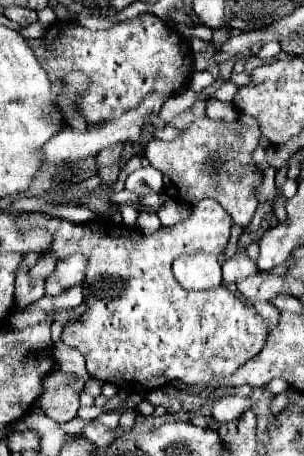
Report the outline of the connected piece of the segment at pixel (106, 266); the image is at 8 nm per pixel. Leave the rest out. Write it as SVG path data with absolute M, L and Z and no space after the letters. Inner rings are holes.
M215 199L199 201L193 207L189 219L173 227L161 227L151 235L145 235L125 225L111 225L111 223L105 225L103 219L73 225L71 221L65 219L45 219L39 217L39 213L31 213L19 217L17 221L17 227L23 231L33 225L45 227L53 235L51 251L55 253L57 259L69 257L73 253L83 253L89 261L87 277L83 283L85 303L89 311L81 317L79 323L67 325L63 329L61 339L67 345L73 345L75 349L81 351L81 355L87 361L87 371L91 377L101 379L103 383L113 383L125 393L147 395L149 391L167 387L175 379L179 379L185 385L197 385L213 379L213 373L214 376L218 375L220 369L229 369L231 375L251 357L255 357L267 343L269 329L265 325L265 319L251 305L243 303L235 293L231 293L227 287L219 285L217 289L207 291L185 291L171 273L173 259L177 259L183 253L189 251L221 253L227 247L231 217Z

